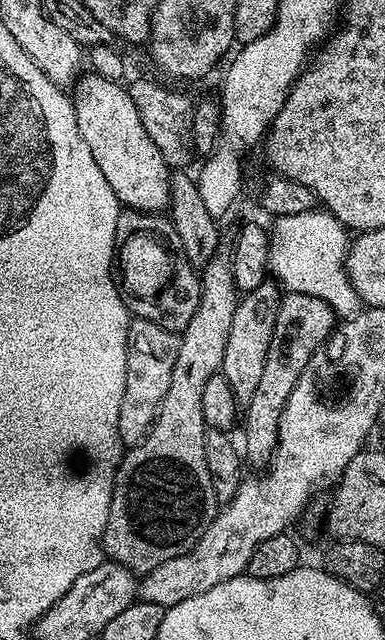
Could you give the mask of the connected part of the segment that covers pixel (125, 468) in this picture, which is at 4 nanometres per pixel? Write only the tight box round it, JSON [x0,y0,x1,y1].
[103,250,241,572]

